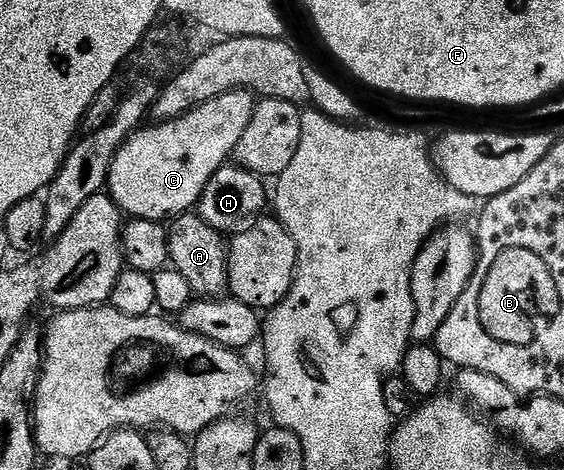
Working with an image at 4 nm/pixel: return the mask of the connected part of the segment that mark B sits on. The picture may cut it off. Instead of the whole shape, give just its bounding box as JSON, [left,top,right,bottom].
[476,251,544,349]

